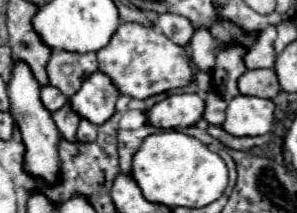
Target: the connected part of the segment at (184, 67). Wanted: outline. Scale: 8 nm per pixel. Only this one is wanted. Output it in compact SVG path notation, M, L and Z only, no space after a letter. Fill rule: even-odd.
M119 23L109 43L97 51L97 63L99 71L113 81L119 93L133 99L147 99L157 93L181 89L193 81L193 69L185 49L169 41L155 27L139 23Z

